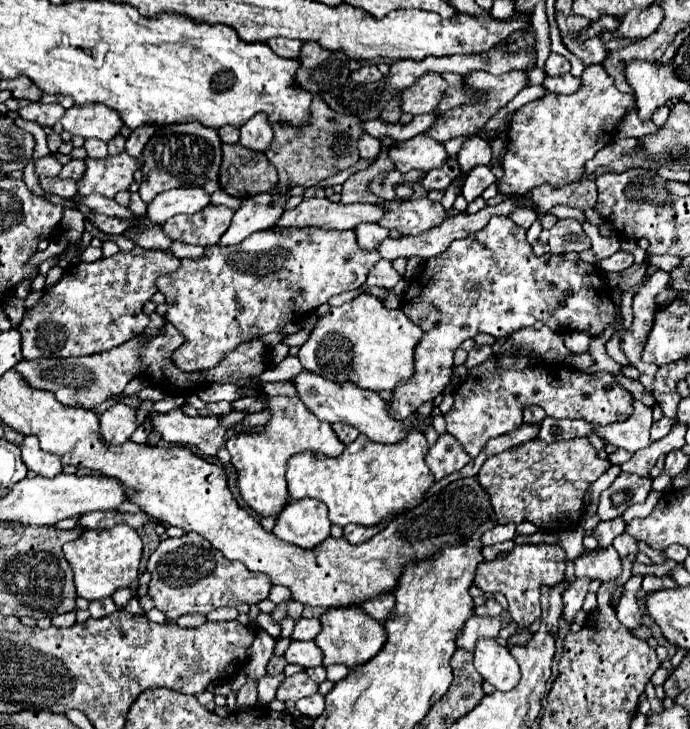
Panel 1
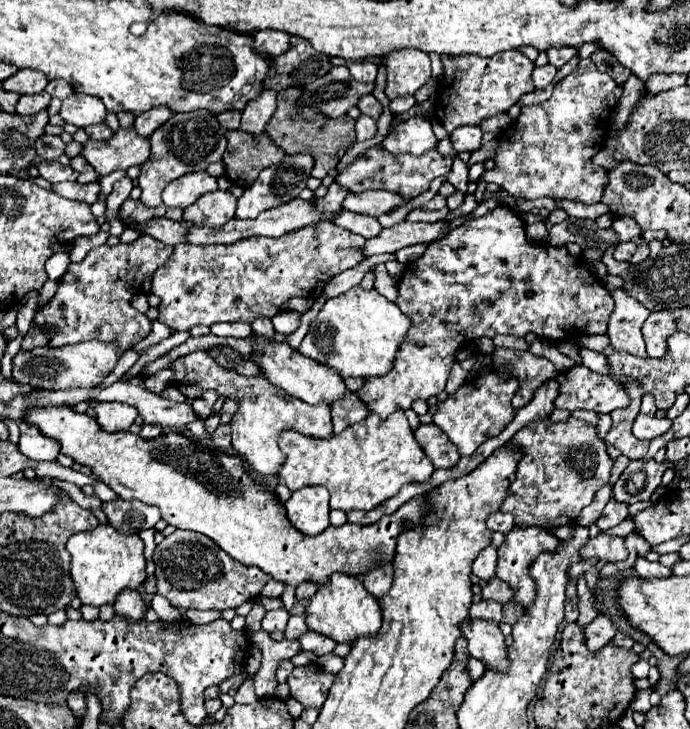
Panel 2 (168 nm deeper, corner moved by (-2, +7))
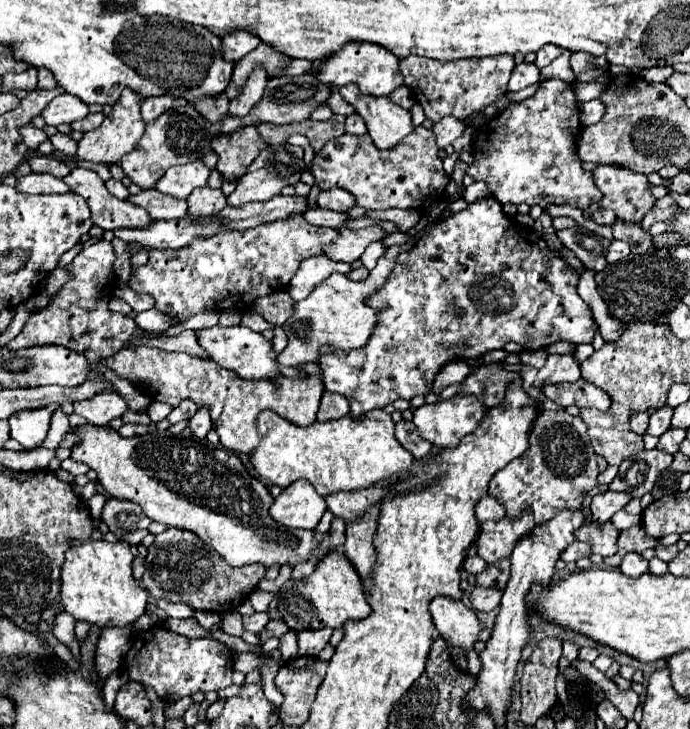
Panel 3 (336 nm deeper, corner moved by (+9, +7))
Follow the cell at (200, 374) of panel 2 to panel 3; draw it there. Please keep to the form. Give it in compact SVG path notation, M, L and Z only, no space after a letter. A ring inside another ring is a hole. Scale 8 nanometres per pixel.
M156 347L122 349L120 353L116 353L116 357L108 357L104 365L118 377L130 379L140 391L146 389L156 401L176 407L182 399L192 399L198 407L208 407L222 447L232 453L246 455L252 455L256 451L256 445L260 443L256 429L256 417L260 411L270 409L294 425L308 427L316 421L320 397L324 393L324 383L318 375L310 375L308 379L280 377L276 379L276 383L244 381L242 377L236 377L236 373L230 373L214 361L204 361L188 353L160 351Z

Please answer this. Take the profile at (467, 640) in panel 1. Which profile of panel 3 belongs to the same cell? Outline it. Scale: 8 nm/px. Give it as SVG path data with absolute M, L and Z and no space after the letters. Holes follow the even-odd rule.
M474 587L470 593L470 603L476 611L492 611L500 603L502 593L498 589L484 589L484 587Z

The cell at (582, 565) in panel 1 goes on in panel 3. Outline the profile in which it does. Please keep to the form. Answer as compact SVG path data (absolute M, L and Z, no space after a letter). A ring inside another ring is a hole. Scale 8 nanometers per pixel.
M590 523L590 525L582 525L576 533L576 539L590 543L592 553L600 553L602 557L614 555L616 549L616 539L618 539L618 531L612 527L612 523Z

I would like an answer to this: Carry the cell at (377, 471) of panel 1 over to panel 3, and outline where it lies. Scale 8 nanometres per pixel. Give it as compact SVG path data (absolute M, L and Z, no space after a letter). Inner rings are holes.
M374 409L360 419L346 415L336 421L316 421L308 427L298 427L272 411L262 411L258 417L258 433L262 437L260 447L252 453L256 471L282 489L304 477L322 497L338 491L366 489L392 475L406 473L414 463L412 453L394 437L392 417L382 409Z

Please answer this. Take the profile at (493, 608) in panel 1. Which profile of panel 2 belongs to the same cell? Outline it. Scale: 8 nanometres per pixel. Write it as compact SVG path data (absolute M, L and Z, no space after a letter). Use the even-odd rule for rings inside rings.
M493 577L491 581L487 581L487 585L483 587L483 599L493 599L499 603L509 603L513 599L513 589L509 587L509 583L501 581L499 577Z

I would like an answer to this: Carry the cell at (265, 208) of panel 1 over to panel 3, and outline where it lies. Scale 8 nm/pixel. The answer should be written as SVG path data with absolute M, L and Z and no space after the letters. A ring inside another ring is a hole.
M284 143L280 147L266 147L264 151L260 151L260 155L248 167L246 175L238 179L234 193L228 197L228 205L242 207L246 203L254 203L254 201L264 203L264 201L272 199L274 195L280 195L280 191L284 187L296 185L300 181L300 175L304 169L306 169L306 165L304 165L304 149L302 147L294 147L290 143Z

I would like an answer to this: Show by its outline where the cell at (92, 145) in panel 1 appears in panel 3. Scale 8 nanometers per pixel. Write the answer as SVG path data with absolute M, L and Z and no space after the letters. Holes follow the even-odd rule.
M90 113L88 117L84 117L80 121L74 121L72 123L72 129L74 131L80 131L80 133L88 133L88 131L100 127L102 121L104 121L104 113Z

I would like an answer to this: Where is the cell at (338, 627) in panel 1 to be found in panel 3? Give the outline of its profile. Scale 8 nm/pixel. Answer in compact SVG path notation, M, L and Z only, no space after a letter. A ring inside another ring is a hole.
M330 551L324 559L320 559L308 581L288 581L278 595L278 607L284 615L286 625L292 631L322 629L322 627L340 629L346 621L358 621L370 615L370 605L366 603L362 581L354 571L354 567L350 565L350 561L346 559L346 555L340 551Z

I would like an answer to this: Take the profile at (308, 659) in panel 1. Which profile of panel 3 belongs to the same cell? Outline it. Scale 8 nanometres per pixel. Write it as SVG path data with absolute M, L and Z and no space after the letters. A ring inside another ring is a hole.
M324 627L318 631L300 631L296 635L298 635L298 655L316 657L328 645L332 629Z

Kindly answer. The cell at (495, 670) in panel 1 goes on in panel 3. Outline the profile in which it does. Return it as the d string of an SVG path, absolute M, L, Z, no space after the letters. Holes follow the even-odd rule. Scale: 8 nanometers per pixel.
M436 597L430 605L430 613L440 637L444 637L450 647L462 649L466 653L469 673L478 675L481 665L474 645L478 643L482 623L476 613L462 601L452 601L448 597Z

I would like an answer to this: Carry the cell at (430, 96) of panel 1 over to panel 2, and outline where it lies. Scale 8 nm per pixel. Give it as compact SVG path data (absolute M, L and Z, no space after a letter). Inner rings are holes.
M399 49L385 53L379 63L387 69L385 95L389 99L415 95L415 91L431 77L429 55L419 53L417 49Z

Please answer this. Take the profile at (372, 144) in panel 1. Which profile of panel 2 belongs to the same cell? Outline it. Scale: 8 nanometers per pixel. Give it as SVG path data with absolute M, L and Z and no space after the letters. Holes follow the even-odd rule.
M361 115L361 117L357 119L355 131L357 131L357 141L371 139L371 137L377 133L377 121L371 119L371 117L367 117L367 115Z

